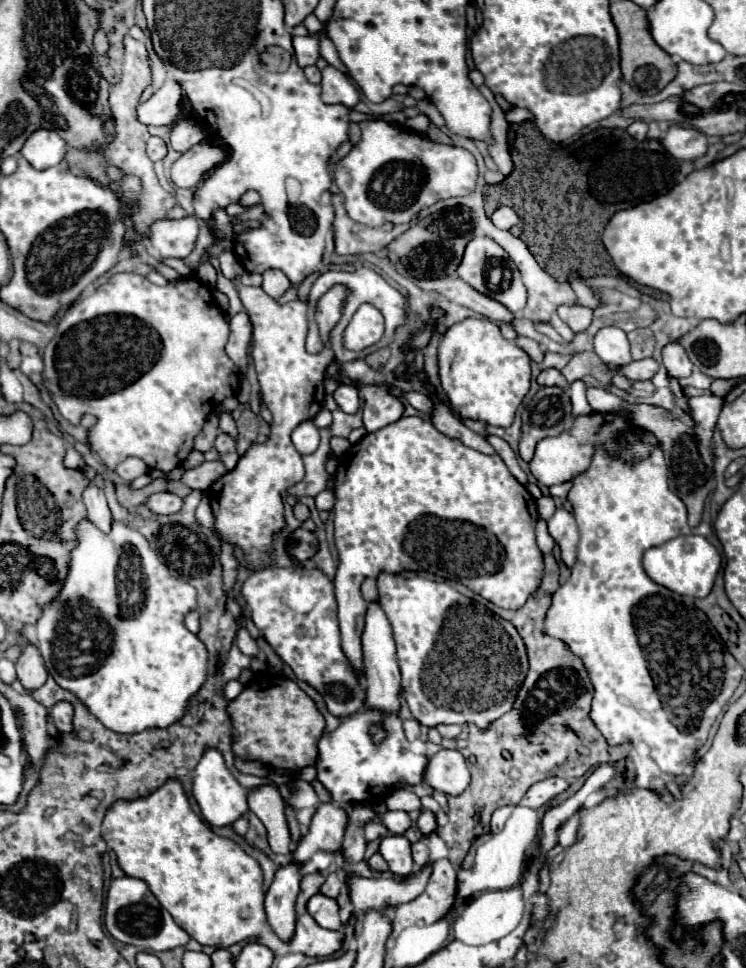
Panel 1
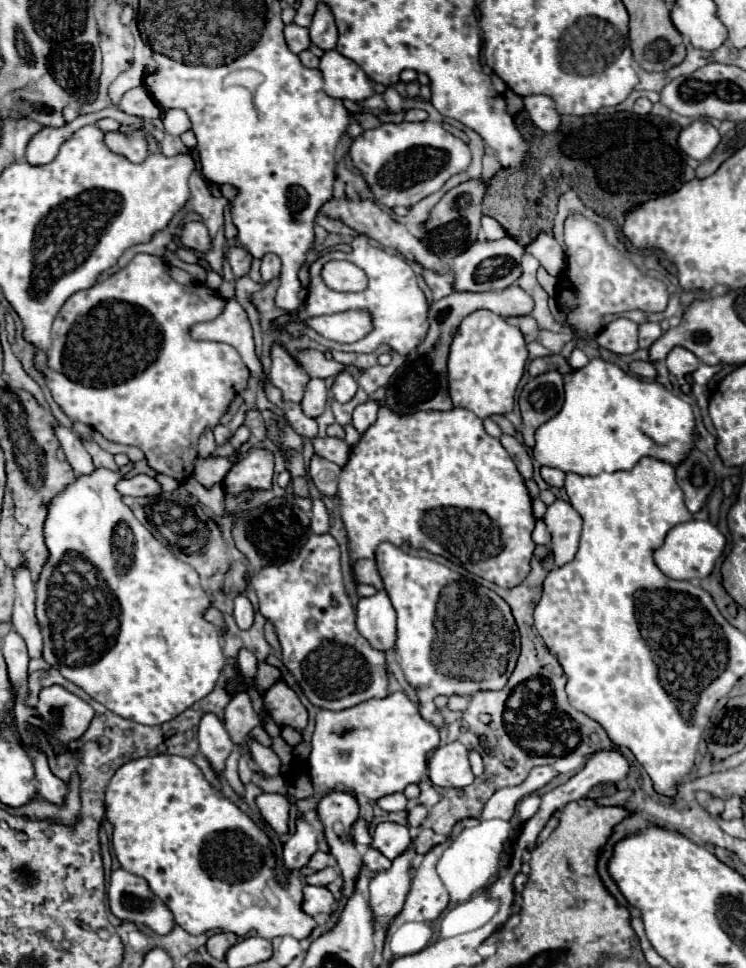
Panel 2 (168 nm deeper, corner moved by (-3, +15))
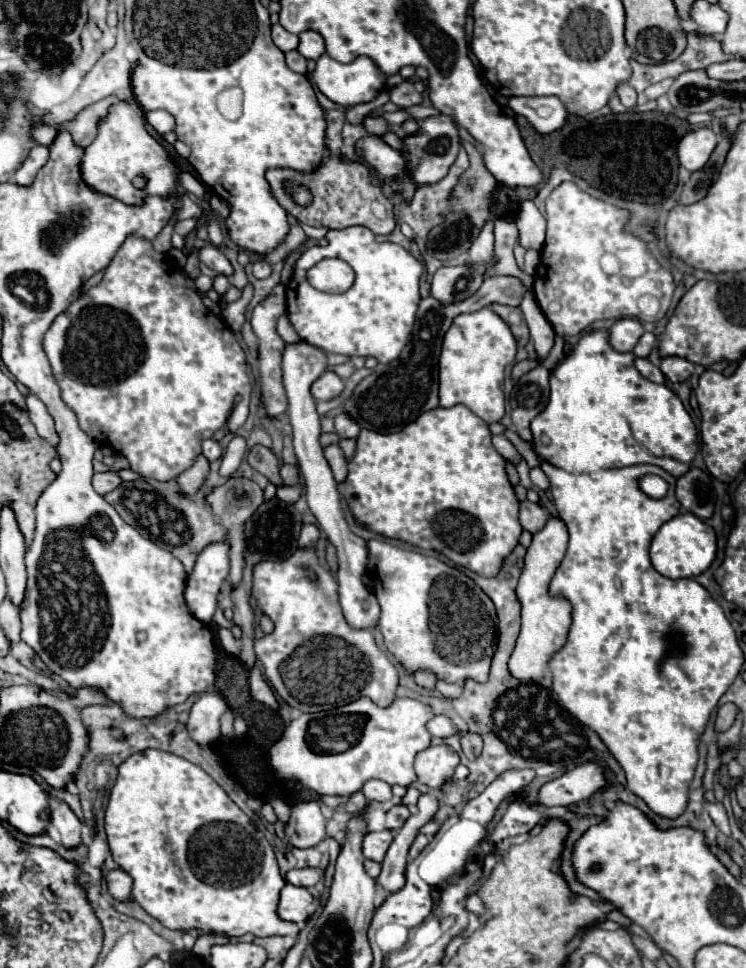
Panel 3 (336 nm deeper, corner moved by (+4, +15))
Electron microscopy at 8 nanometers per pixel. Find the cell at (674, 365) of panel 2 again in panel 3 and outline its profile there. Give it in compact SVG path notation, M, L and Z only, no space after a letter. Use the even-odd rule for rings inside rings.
M666 356L660 362L660 370L670 382L684 382L694 374L694 364L680 356Z

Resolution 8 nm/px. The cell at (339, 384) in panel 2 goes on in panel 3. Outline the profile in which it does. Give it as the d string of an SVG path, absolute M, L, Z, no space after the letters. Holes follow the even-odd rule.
M324 372L314 384L312 384L312 396L316 400L332 400L336 396L340 396L340 392L344 390L344 382L340 380L338 374L334 372Z

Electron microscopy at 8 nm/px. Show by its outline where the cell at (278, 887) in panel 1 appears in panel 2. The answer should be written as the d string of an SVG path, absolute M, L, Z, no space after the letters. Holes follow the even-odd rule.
M299 816L295 834L289 836L285 842L283 860L285 860L287 868L299 870L309 862L309 858L315 852L317 852L317 832L303 816Z

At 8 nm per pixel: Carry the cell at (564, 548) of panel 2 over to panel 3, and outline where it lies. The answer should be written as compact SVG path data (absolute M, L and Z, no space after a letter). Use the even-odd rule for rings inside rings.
M552 516L548 518L546 526L534 534L534 540L526 552L526 568L516 588L518 600L522 602L522 630L508 662L508 668L514 678L520 680L542 678L550 656L558 652L566 642L572 608L566 600L548 596L548 584L566 554L566 546L568 546L568 528L564 528L564 520Z

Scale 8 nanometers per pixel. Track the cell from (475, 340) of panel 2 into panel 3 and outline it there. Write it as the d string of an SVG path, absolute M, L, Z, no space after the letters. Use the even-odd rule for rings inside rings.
M490 308L454 318L442 342L440 354L440 406L464 404L484 422L500 422L504 416L504 370L516 360L516 340L500 316Z

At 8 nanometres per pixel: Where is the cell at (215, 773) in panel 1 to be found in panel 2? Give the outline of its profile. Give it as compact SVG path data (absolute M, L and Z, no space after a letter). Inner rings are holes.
M207 712L201 722L199 722L199 730L197 730L197 740L201 746L201 752L207 756L207 760L211 762L213 770L221 772L225 768L225 760L233 750L233 742L227 734L227 730L223 728L223 722L217 714Z

